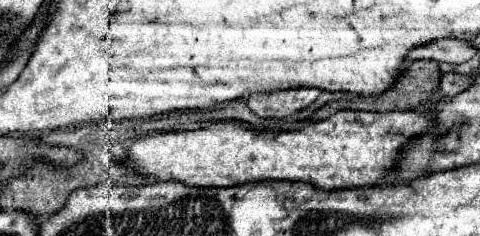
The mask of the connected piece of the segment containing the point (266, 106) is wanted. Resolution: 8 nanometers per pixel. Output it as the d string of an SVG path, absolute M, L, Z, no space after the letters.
M294 88L294 90L276 90L266 94L248 96L248 108L260 118L284 118L316 100L320 88Z

